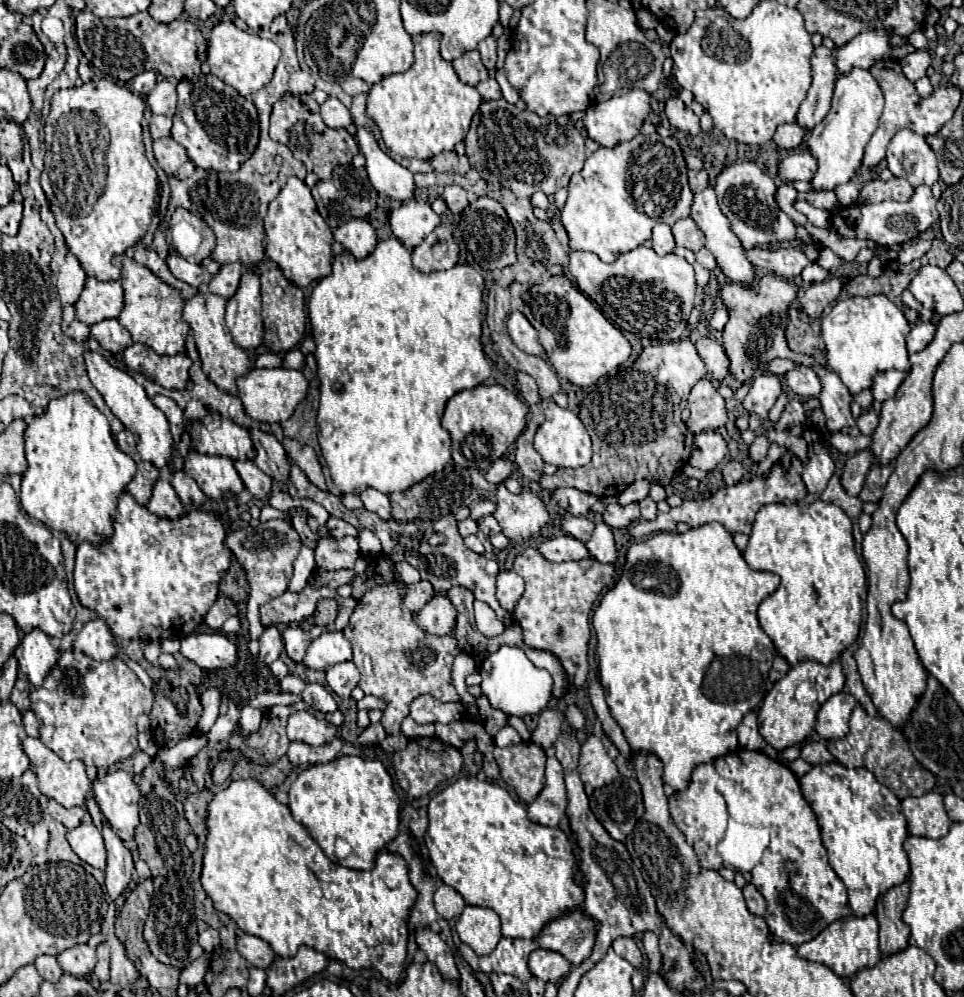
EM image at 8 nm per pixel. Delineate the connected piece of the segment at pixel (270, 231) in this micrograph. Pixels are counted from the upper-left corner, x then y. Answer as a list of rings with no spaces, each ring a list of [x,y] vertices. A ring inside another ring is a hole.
[[[290,178],[276,200],[270,202],[268,214],[264,216],[264,228],[266,256],[282,268],[292,284],[306,288],[308,284],[332,274],[332,230],[318,214],[314,198],[302,180]]]

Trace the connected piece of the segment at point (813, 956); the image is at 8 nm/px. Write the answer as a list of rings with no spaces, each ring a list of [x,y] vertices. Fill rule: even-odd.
[[[874,914],[844,916],[844,918],[836,920],[836,922],[832,922],[830,926],[826,926],[810,942],[800,944],[796,950],[798,950],[800,958],[806,958],[806,960],[818,962],[818,964],[826,964],[838,976],[852,978],[858,970],[874,966],[882,958],[880,948],[878,948],[878,920],[876,920]]]

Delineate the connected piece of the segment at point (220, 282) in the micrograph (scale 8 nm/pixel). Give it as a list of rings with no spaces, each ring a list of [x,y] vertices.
[[[238,262],[222,266],[220,272],[208,284],[210,294],[216,294],[216,296],[222,296],[224,300],[230,300],[238,288],[238,282],[240,282],[240,276],[244,274],[244,270],[246,270],[246,266],[242,266]]]

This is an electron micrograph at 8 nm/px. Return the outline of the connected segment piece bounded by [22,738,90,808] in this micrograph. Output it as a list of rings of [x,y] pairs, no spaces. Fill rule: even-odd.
[[[26,738],[22,742],[24,752],[28,754],[30,762],[34,764],[34,772],[38,776],[38,784],[40,784],[40,792],[46,798],[56,800],[58,804],[62,804],[64,808],[74,808],[74,806],[84,806],[88,794],[90,794],[90,778],[86,776],[86,768],[80,760],[74,760],[70,764],[66,764],[62,758],[58,758],[50,748],[46,748],[38,738]]]

